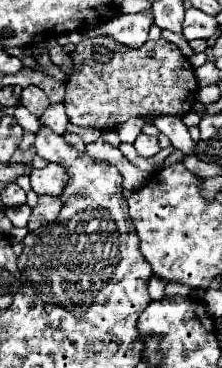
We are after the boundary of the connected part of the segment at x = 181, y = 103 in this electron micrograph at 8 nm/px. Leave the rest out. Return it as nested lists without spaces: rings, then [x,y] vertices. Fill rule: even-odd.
[[[84,37],[72,53],[74,73],[66,81],[64,107],[72,125],[112,129],[128,117],[182,117],[192,109],[198,83],[186,57],[176,45],[148,41],[142,49],[126,49],[110,37]]]

